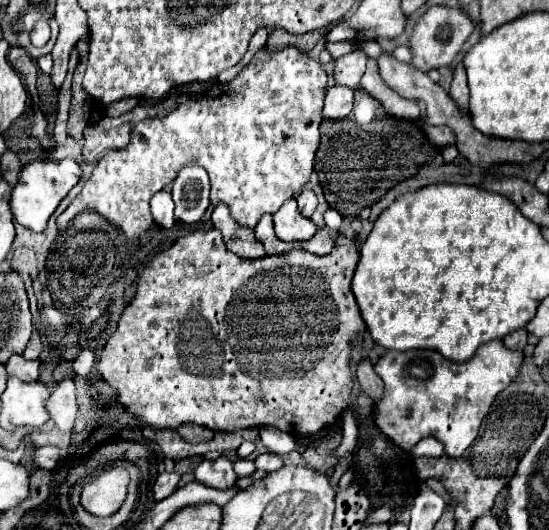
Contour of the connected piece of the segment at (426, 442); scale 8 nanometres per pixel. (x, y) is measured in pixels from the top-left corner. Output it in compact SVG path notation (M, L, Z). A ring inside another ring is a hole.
M423 439L413 445L413 449L407 451L413 459L417 457L441 457L443 455L443 445L439 445L435 439Z

